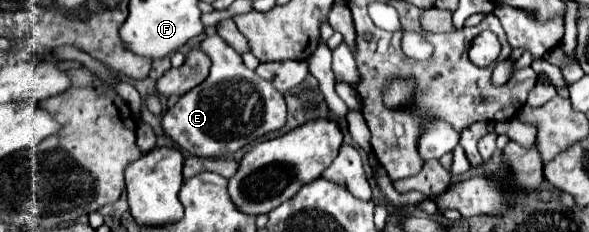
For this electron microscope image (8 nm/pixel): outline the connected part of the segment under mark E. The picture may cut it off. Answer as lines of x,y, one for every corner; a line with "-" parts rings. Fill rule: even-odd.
208,35
200,51
212,61
210,75
198,87
178,99
162,117
164,133
184,151
196,157
232,155
244,145
286,125
286,101
276,89
242,63
242,57
218,35

